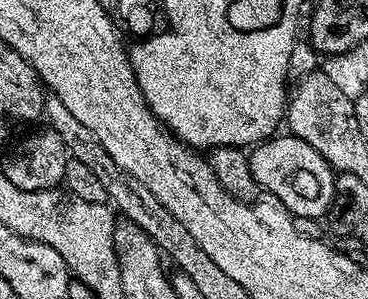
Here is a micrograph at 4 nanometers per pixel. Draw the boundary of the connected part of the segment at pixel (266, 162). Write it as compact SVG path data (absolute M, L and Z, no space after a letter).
M273 136L267 142L259 143L253 149L256 151L248 154L253 180L257 182L261 191L268 193L269 190L289 215L297 214L295 217L300 220L323 219L323 214L325 217L332 209L336 183L336 174L332 166L317 150L310 148L306 140L291 136L280 137Z

